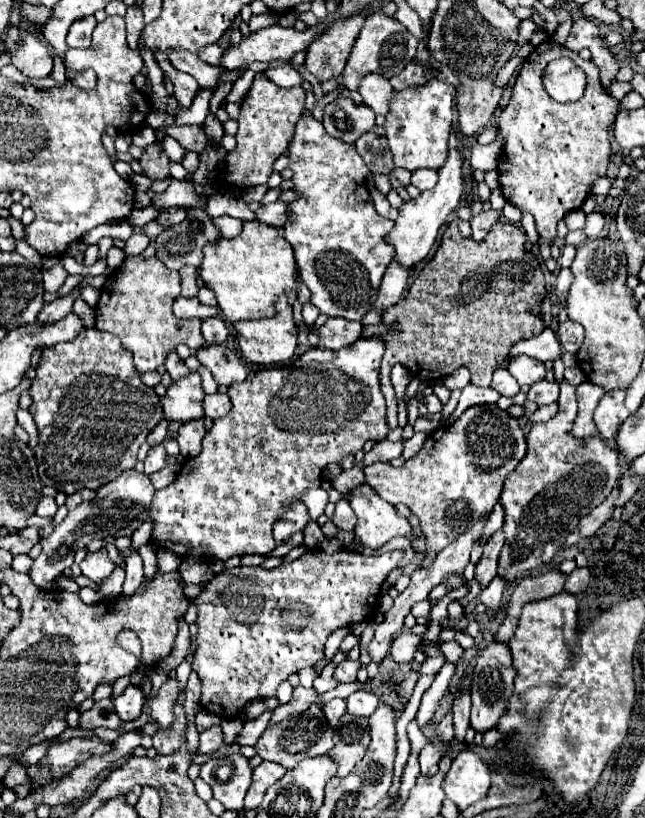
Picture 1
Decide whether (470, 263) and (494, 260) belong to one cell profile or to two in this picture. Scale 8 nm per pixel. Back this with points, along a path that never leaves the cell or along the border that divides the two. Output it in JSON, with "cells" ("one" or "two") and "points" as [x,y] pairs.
{"cells":"one","points":[[482,262]]}

